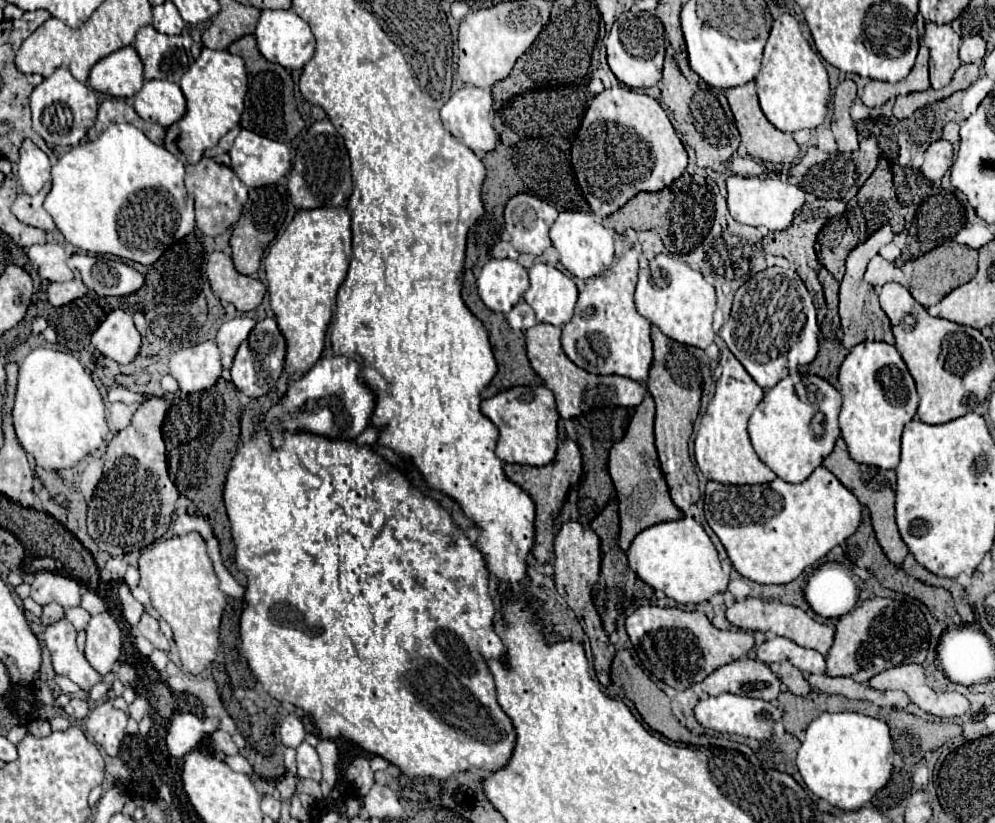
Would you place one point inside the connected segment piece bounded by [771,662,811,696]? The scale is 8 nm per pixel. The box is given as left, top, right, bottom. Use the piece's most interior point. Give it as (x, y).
(795, 681)

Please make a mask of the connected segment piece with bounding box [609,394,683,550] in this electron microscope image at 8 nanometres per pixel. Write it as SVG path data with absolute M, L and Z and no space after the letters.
M647 394L647 398L643 398L643 402L637 406L637 412L629 422L629 428L623 440L617 442L609 452L609 474L613 478L617 498L619 498L619 516L621 516L619 546L621 550L627 550L633 538L645 528L659 522L683 518L683 512L673 504L669 496L669 490L667 490L667 484L659 466L655 440L653 440L653 418L655 418L655 402L651 394Z

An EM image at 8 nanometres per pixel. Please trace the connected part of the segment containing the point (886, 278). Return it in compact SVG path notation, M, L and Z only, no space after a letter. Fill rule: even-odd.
M949 244L949 246L937 246L931 252L905 262L901 268L897 268L893 262L887 262L879 254L869 262L865 272L865 282L873 284L875 288L883 286L885 282L899 282L901 286L907 286L907 290L913 294L913 298L929 308L935 302L943 300L951 290L959 288L961 284L969 282L977 274L977 250L961 244Z

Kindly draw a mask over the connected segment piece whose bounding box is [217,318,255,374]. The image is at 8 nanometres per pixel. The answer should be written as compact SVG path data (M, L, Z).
M233 318L229 322L225 322L219 332L217 332L217 346L223 354L223 370L227 374L227 370L233 364L235 352L239 348L239 344L249 336L251 328L255 326L253 318Z

